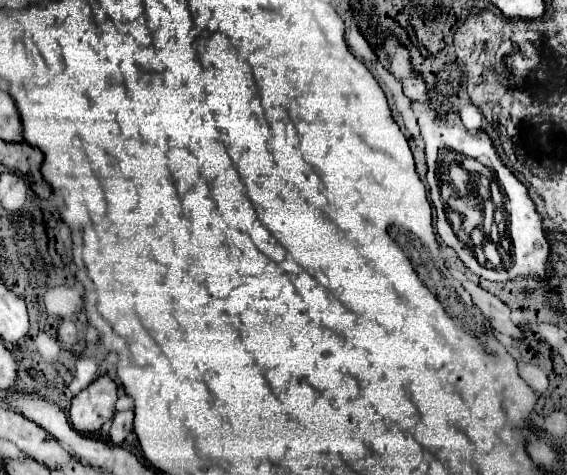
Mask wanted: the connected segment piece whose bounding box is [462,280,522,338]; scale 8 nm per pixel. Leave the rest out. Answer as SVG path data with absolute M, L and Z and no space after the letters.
M466 280L462 286L472 296L472 302L480 308L480 312L486 316L486 320L490 322L490 326L494 330L508 334L510 338L522 338L522 330L510 318L510 308L500 298L482 290L478 284L474 284L470 280Z

